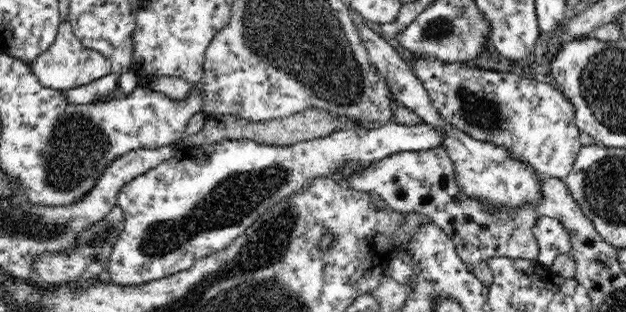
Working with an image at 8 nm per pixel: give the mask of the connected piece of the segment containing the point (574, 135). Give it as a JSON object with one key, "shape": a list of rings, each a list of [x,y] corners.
{"shape":[[[416,57],[410,64],[422,86],[426,89],[432,105],[438,114],[448,122],[448,126],[458,129],[474,139],[492,142],[510,150],[512,156],[532,165],[542,178],[565,180],[572,171],[575,159],[583,146],[579,140],[578,127],[572,103],[554,84],[543,82],[541,78],[525,79],[511,72],[498,72],[487,64],[444,62],[440,59]]]}

